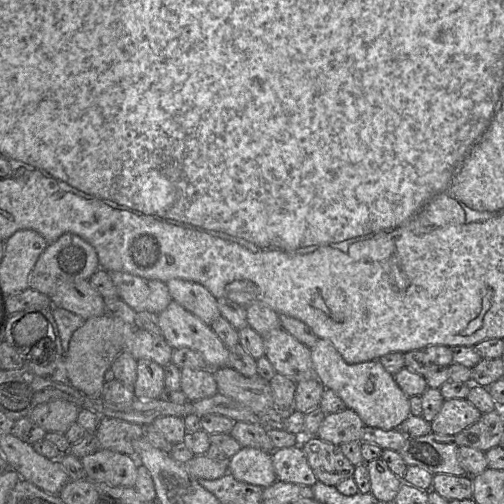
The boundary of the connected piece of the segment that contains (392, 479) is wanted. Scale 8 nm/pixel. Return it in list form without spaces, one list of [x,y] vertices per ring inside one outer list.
[[[381,458],[366,463],[370,477],[370,493],[377,501],[394,501],[401,485],[402,478],[395,475]]]

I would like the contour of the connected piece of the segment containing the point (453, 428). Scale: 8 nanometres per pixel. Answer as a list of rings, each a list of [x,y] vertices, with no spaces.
[[[466,398],[447,399],[431,421],[432,433],[455,436],[479,420],[482,413]]]

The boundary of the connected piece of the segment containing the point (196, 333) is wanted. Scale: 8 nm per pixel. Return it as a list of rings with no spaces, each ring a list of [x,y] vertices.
[[[176,301],[158,314],[162,337],[174,349],[187,347],[198,352],[210,369],[228,366],[229,348],[210,325]]]

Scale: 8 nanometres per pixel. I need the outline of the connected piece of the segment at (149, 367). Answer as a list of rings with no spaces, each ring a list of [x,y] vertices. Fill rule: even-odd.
[[[139,359],[137,361],[137,379],[133,387],[136,398],[157,399],[165,388],[164,367],[158,363]]]

